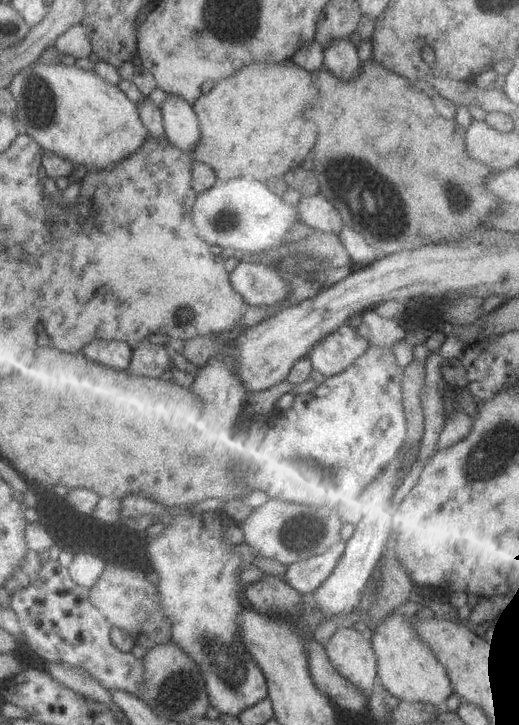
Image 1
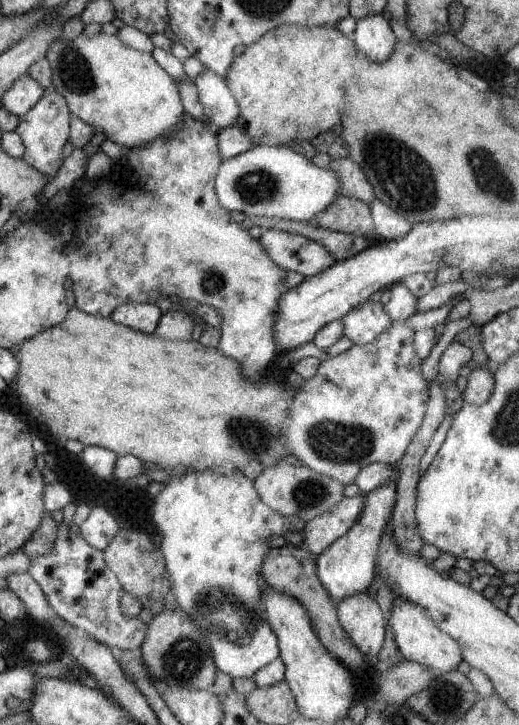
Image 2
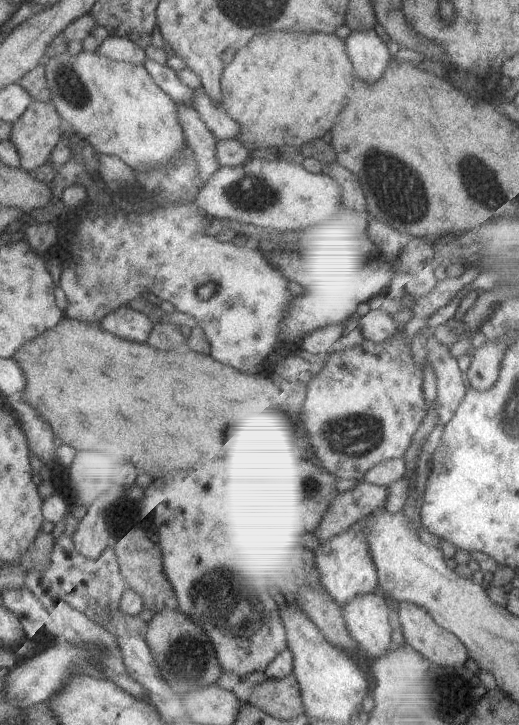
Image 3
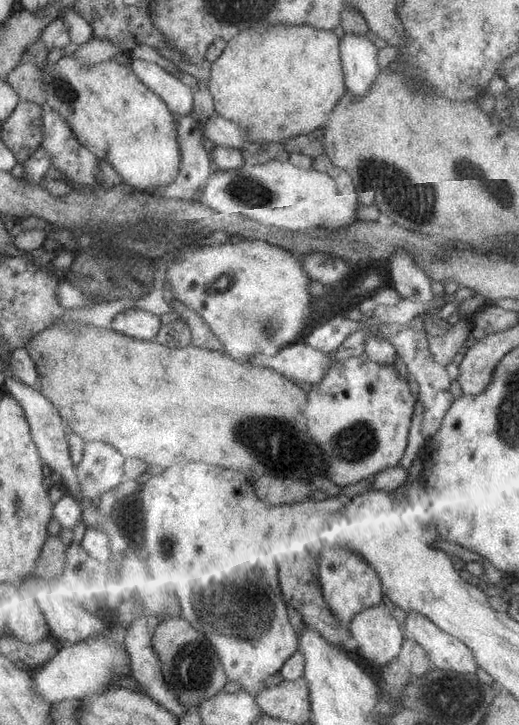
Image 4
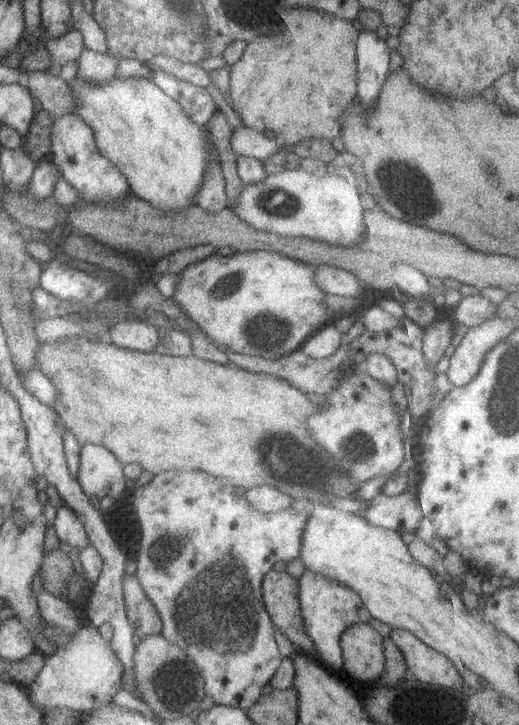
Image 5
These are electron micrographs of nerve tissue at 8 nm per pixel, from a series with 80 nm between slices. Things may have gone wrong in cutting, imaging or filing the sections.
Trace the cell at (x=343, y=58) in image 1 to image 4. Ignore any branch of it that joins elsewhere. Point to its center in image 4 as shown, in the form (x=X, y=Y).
(x=359, y=63)

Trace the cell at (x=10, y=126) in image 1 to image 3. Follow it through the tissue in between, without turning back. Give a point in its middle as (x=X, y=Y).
(x=9, y=104)

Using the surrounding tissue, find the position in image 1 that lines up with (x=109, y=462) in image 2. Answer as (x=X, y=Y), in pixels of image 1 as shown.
(x=94, y=504)

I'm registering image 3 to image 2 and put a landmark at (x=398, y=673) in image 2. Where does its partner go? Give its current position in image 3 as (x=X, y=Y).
(x=405, y=666)

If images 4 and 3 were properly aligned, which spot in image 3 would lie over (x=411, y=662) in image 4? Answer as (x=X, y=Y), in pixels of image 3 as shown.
(x=401, y=658)

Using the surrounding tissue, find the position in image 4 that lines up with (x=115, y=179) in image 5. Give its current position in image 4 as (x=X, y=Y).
(x=95, y=173)

